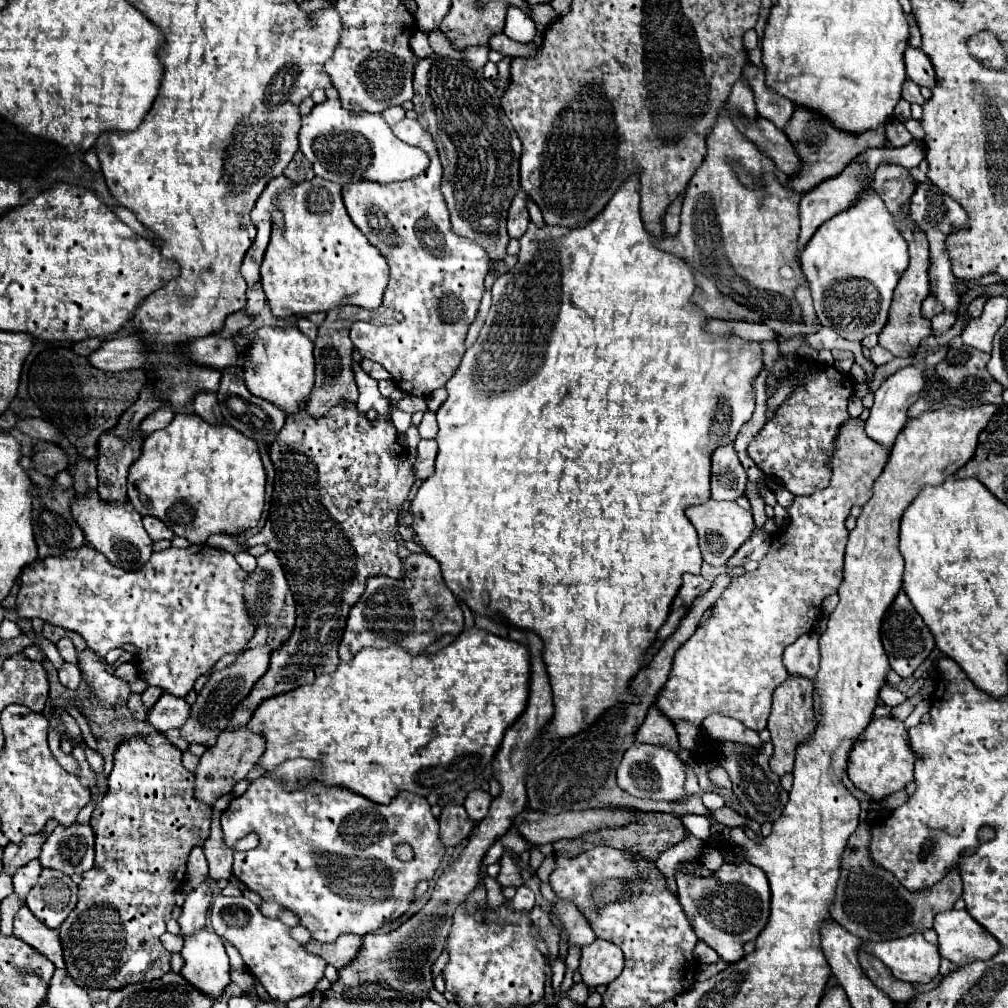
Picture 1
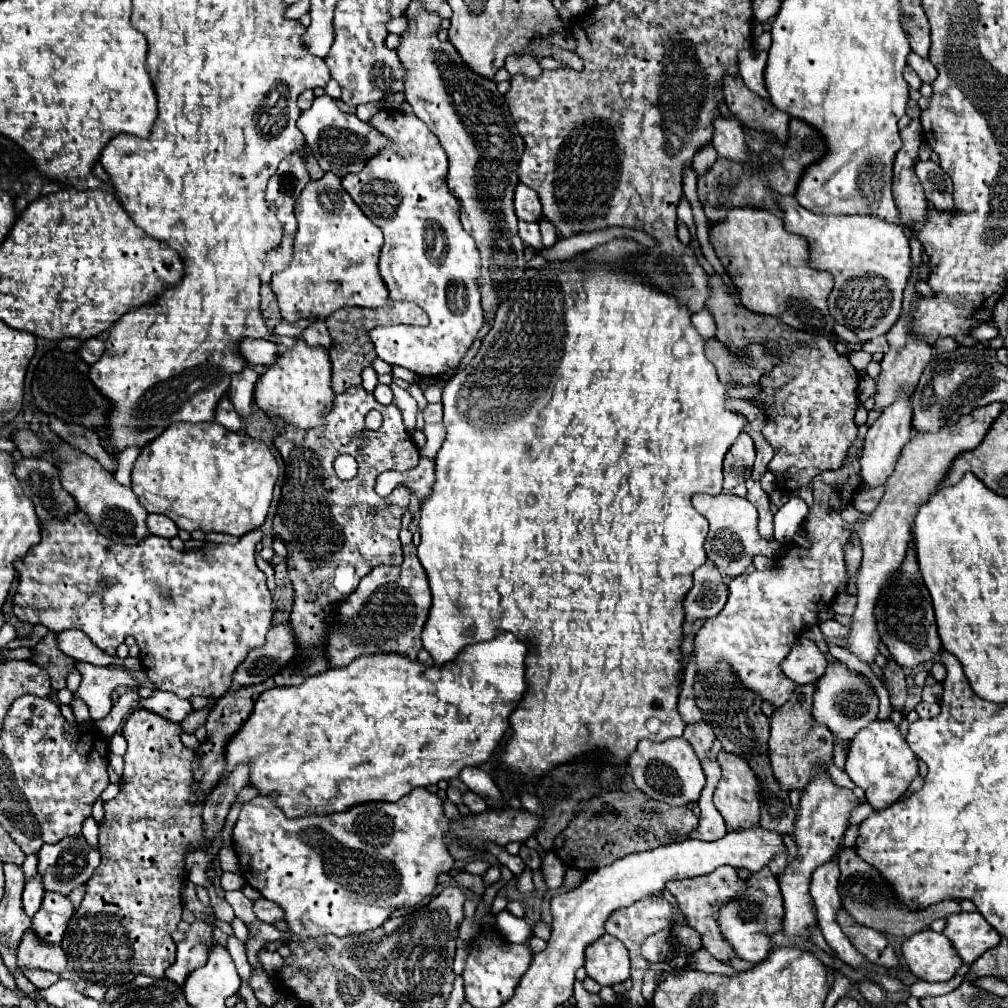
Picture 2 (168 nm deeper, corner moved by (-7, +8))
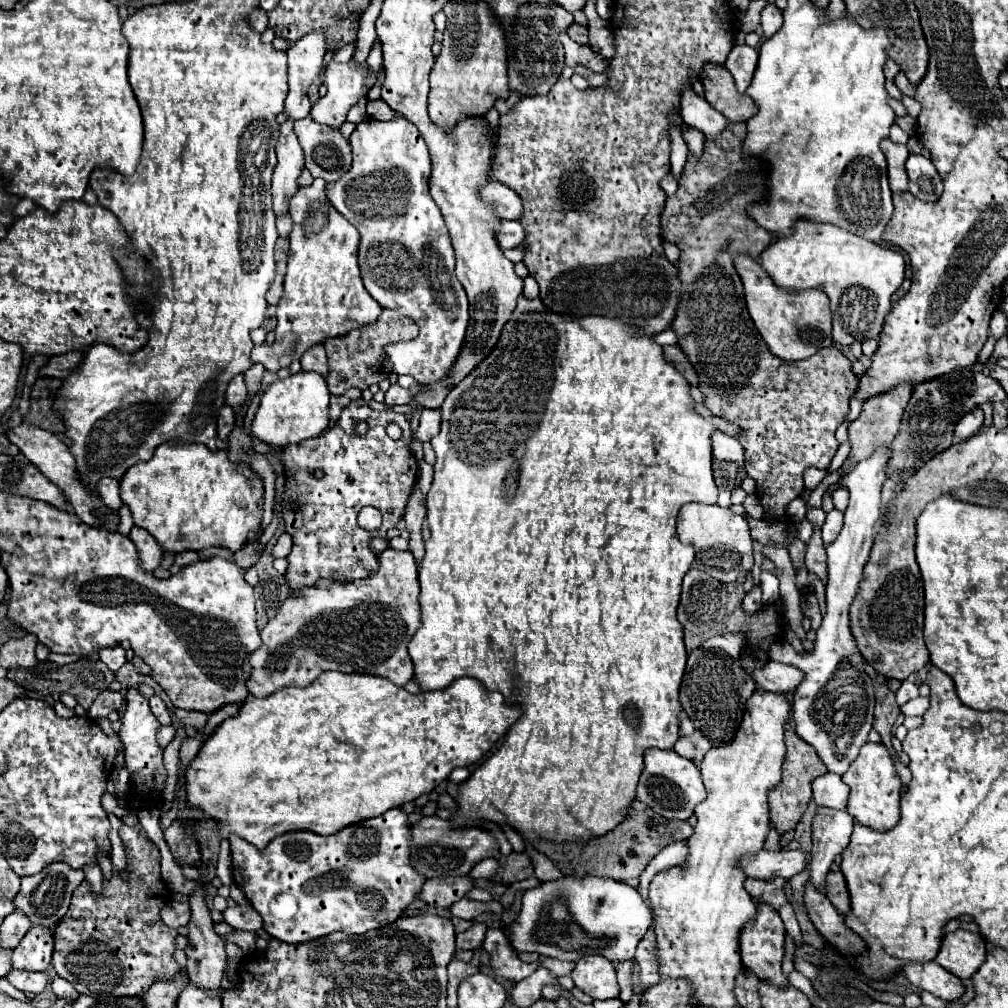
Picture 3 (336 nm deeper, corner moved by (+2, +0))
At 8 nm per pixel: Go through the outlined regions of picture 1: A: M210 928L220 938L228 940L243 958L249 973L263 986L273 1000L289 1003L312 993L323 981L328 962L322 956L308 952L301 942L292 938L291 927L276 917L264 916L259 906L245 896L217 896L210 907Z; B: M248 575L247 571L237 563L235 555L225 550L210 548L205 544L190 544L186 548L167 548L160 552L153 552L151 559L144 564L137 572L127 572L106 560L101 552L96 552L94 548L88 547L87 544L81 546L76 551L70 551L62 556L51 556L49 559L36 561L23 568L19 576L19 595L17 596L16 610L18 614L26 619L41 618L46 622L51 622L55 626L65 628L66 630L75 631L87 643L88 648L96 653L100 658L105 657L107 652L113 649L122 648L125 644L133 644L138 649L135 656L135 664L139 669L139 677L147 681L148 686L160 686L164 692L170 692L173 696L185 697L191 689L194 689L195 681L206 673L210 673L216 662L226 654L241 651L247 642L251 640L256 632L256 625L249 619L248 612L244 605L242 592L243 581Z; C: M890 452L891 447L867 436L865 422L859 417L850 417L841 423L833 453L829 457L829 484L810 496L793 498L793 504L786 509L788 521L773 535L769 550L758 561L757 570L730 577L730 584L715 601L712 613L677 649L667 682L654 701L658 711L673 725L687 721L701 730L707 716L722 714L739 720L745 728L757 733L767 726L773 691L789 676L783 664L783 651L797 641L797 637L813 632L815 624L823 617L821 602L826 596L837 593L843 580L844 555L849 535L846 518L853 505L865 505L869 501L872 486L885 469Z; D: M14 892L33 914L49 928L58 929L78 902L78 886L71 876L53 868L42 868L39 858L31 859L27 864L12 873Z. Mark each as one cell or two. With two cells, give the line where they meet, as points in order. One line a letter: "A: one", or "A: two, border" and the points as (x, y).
A: one
B: one
C: one
D: two, border (42, 868), (29, 888), (24, 899), (25, 902)

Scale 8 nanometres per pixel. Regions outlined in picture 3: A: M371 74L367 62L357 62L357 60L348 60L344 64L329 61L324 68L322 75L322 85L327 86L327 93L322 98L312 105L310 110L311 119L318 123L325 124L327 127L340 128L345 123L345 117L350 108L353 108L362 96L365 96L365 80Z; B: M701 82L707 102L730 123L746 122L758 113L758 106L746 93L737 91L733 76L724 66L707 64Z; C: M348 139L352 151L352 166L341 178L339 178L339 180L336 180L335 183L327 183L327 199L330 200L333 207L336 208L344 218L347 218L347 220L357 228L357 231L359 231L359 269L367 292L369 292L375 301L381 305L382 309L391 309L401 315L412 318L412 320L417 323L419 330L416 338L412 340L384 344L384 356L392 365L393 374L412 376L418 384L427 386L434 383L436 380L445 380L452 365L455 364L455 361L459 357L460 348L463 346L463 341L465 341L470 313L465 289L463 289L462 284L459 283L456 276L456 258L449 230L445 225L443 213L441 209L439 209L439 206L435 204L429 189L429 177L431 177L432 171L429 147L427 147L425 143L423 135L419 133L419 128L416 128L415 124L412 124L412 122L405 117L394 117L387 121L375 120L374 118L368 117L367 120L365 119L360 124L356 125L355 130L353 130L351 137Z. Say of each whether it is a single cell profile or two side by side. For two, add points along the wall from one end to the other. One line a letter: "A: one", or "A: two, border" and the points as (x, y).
A: one
B: one
C: one

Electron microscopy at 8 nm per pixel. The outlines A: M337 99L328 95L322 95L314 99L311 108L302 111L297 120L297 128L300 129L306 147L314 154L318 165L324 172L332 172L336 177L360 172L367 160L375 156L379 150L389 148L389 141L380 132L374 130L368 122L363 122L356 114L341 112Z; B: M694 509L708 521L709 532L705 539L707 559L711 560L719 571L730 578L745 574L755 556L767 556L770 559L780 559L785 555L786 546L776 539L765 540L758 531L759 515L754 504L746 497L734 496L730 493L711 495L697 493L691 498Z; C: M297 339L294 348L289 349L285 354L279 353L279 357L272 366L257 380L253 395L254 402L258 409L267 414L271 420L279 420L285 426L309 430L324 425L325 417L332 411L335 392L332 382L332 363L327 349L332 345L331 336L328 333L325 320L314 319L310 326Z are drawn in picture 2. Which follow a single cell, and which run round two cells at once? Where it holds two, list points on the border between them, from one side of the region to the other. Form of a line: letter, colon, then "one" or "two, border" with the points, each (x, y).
A: one
B: one
C: two, border (300, 339), (308, 346), (324, 347), (326, 349)

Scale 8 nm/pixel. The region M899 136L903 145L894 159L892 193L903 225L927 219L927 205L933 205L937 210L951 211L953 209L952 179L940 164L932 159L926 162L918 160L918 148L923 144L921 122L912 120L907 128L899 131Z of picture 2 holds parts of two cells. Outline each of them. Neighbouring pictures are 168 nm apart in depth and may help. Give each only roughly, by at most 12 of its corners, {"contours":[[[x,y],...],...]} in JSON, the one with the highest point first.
{"contours":[[[921,122],[899,131],[892,193],[906,226],[927,219],[915,172],[923,144]],[[918,161],[915,172],[929,205],[953,209],[953,183],[940,164]]]}

